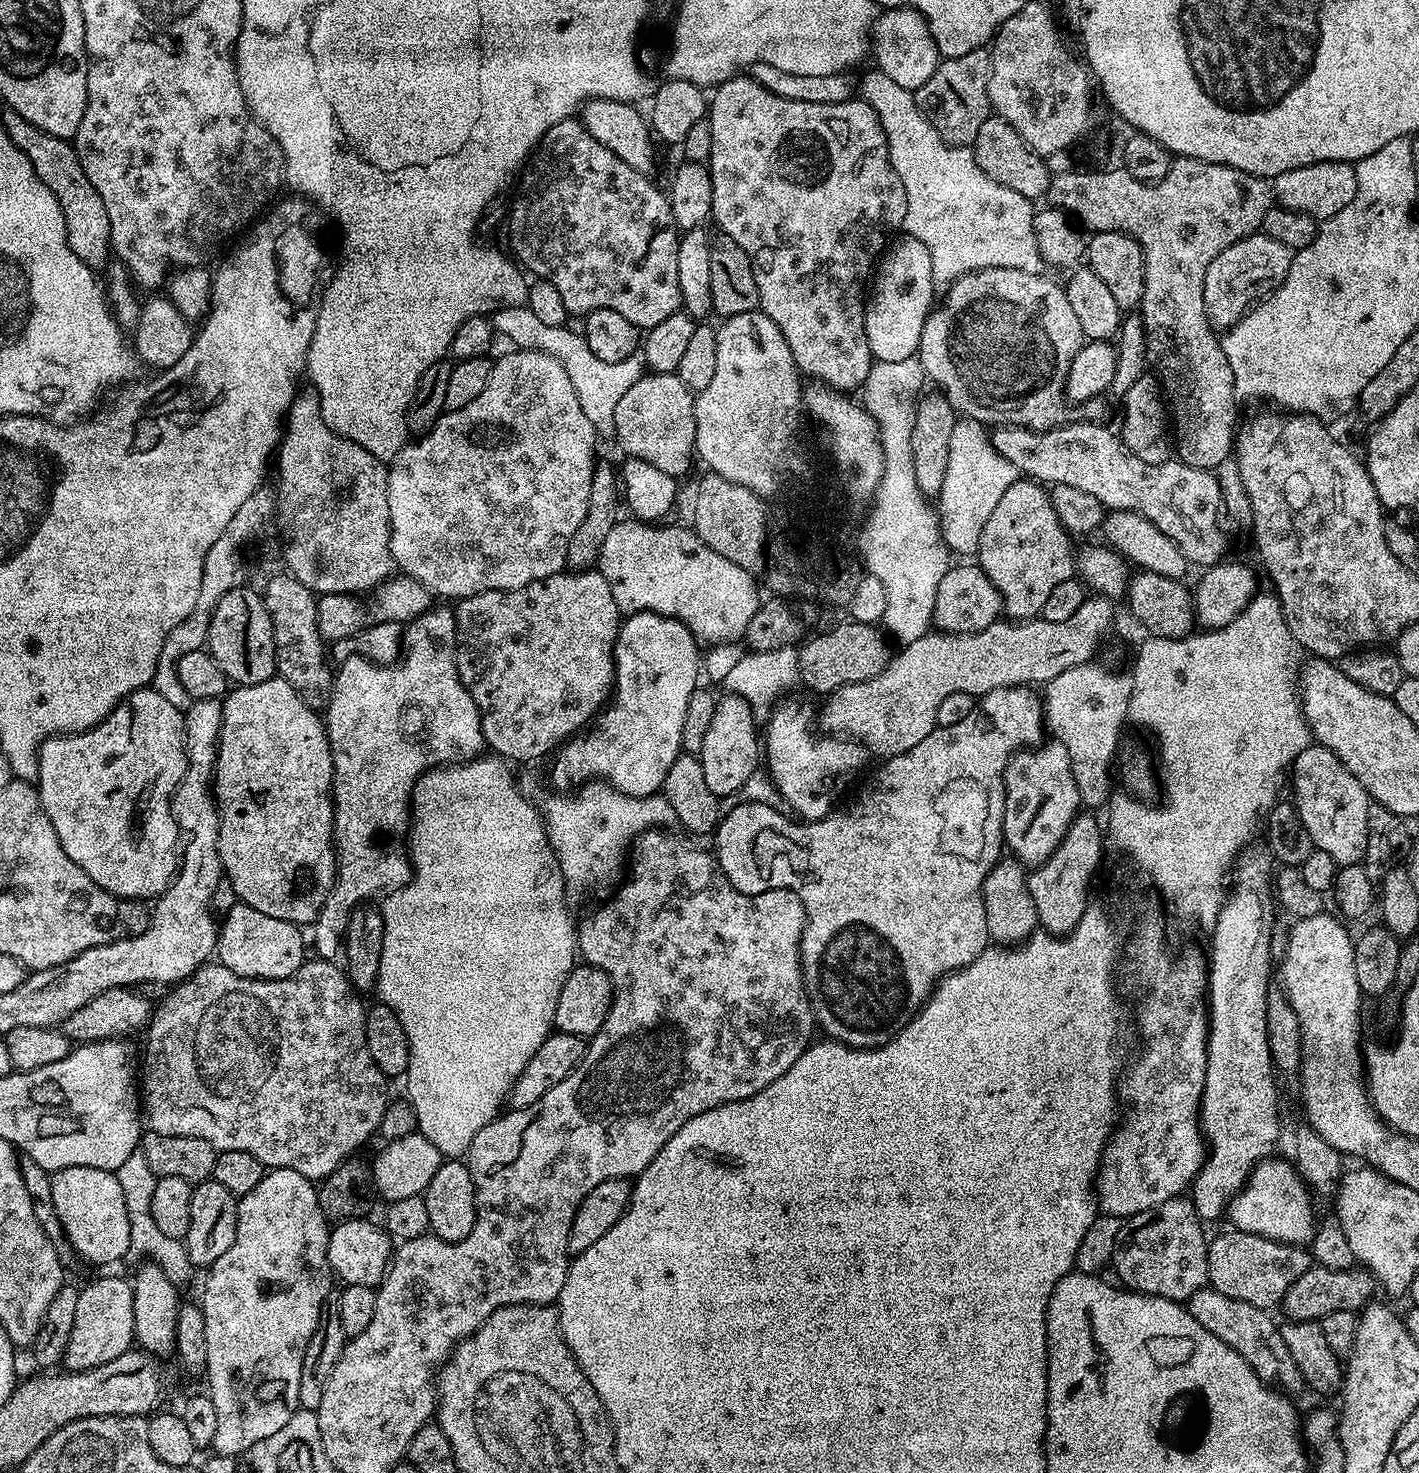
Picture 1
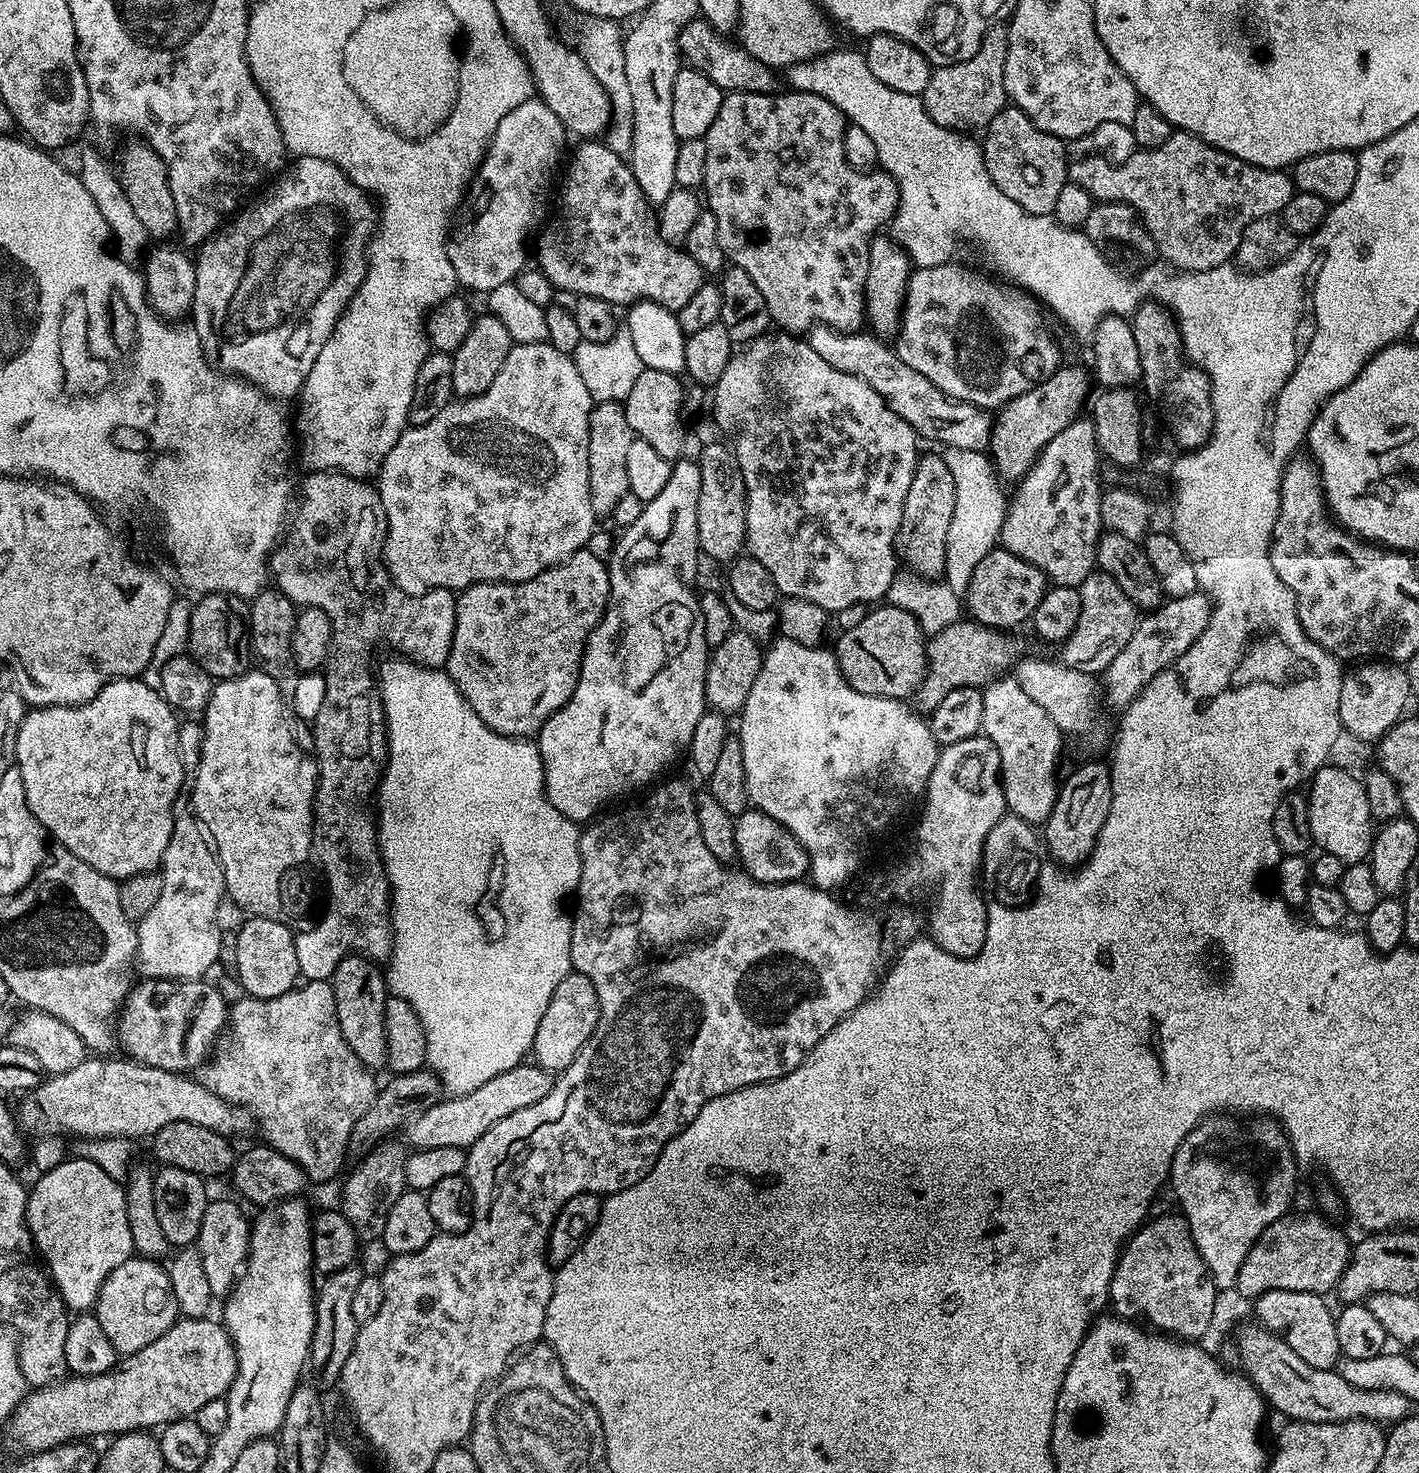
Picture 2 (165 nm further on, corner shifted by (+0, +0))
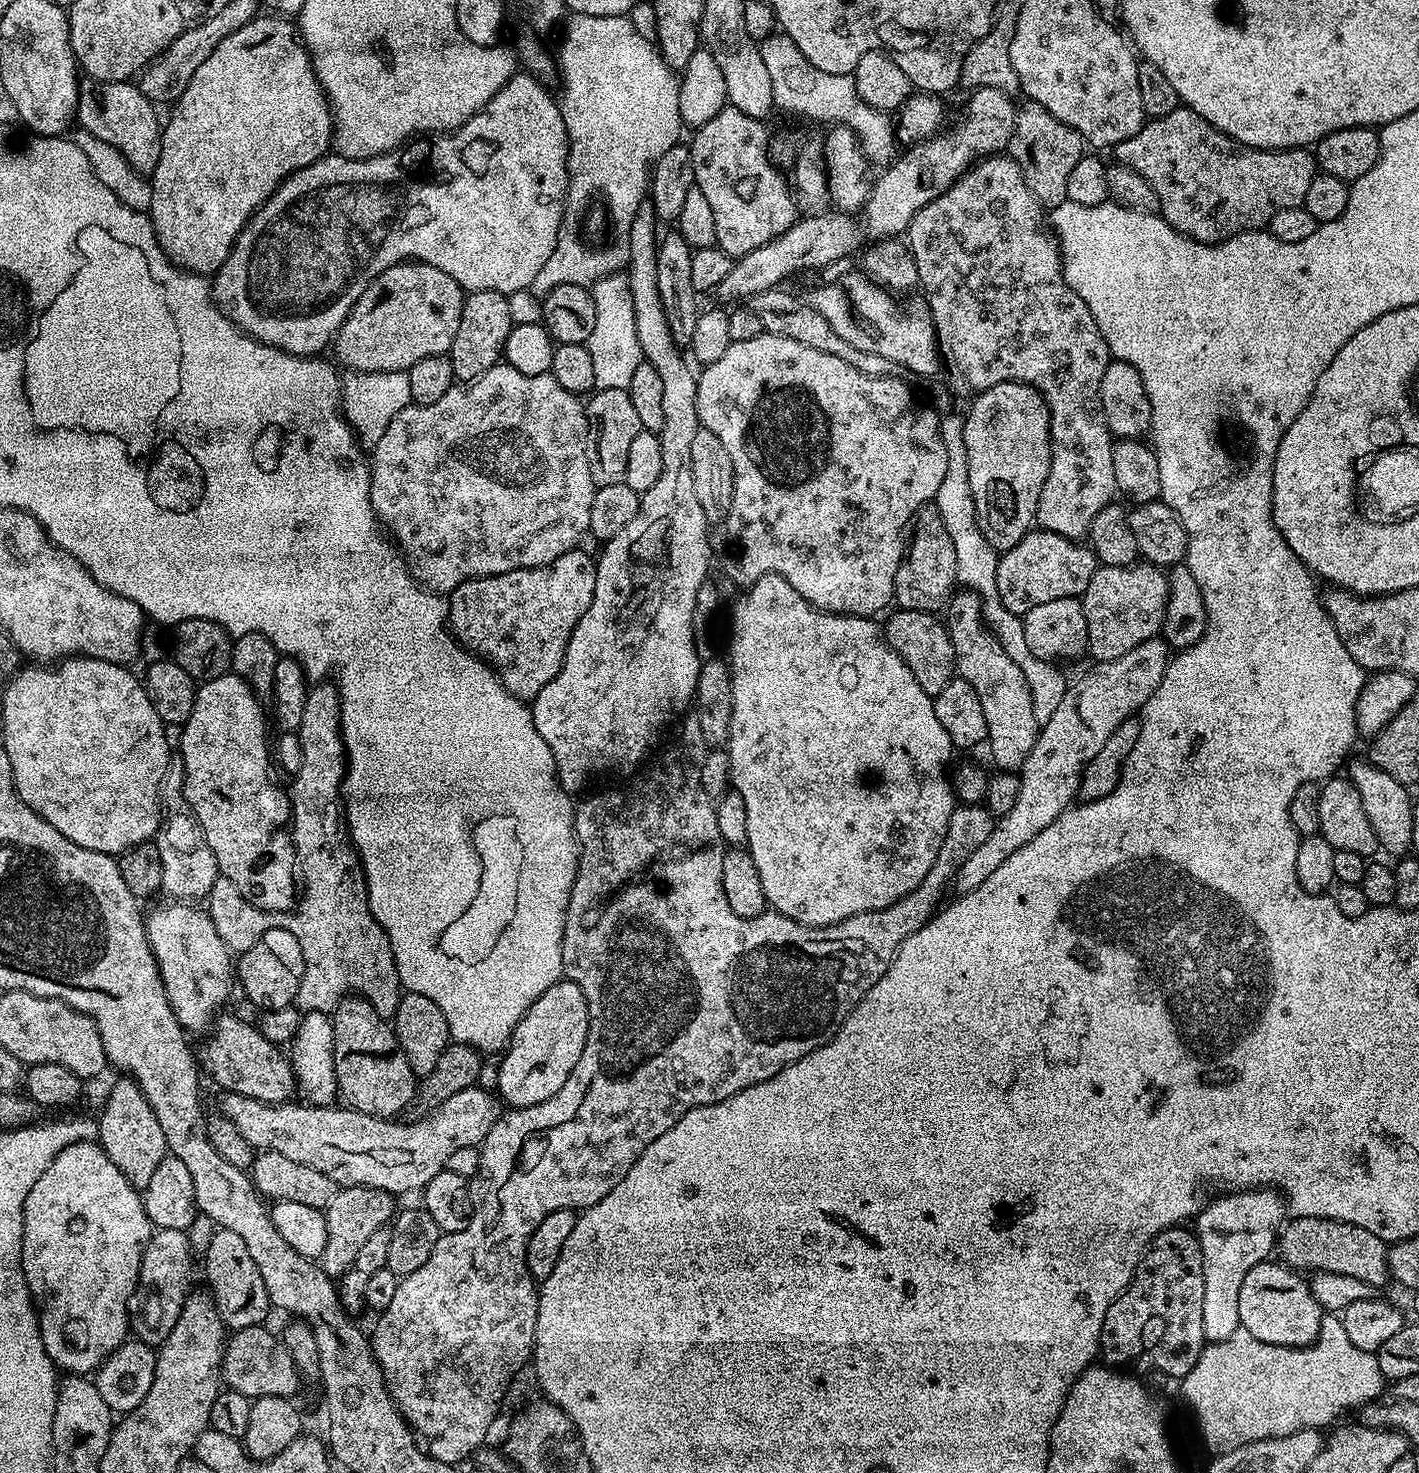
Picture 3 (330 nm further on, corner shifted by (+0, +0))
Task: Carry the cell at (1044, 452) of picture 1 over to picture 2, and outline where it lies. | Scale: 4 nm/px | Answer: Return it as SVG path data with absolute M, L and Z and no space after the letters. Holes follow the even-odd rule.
M816 324L809 328L806 339L810 350L819 354L834 370L842 370L842 374L854 374L862 378L862 382L874 386L878 394L887 402L892 410L916 431L917 437L937 440L945 449L974 450L987 453L992 439L993 417L985 409L974 406L965 400L955 400L947 396L930 378L918 374L911 366L906 366L902 358L898 358L895 347L888 348L883 339L877 338L871 331L839 332L825 324Z

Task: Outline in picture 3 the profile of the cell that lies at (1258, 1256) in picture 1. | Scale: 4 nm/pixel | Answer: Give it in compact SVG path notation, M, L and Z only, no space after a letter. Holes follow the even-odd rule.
M1297 1216L1291 1222L1283 1225L1278 1237L1278 1256L1280 1252L1279 1259L1287 1267L1304 1274L1347 1274L1350 1278L1358 1278L1373 1286L1389 1283L1389 1245L1378 1238L1378 1234L1370 1234L1370 1230L1362 1226L1354 1226L1341 1220Z

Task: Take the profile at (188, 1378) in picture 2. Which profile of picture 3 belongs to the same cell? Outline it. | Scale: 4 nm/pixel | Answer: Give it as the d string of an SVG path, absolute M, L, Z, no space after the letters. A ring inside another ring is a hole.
M267 1327L259 1328L242 1328L233 1331L227 1337L224 1346L224 1362L222 1365L222 1380L225 1385L233 1392L241 1392L250 1398L258 1396L287 1396L295 1397L295 1392L302 1385L302 1377L296 1363L292 1360L292 1354L288 1351L288 1347L284 1345L283 1339L279 1335L276 1336L272 1332L267 1332Z

